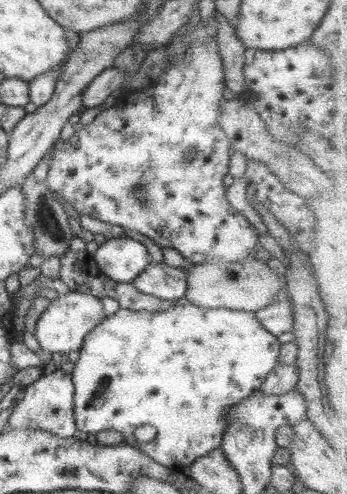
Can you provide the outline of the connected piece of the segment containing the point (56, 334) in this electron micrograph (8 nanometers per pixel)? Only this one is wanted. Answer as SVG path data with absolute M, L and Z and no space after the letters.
M70 290L68 294L59 295L56 300L52 300L48 308L38 317L34 336L40 343L42 350L50 354L63 355L80 351L86 334L96 328L104 320L104 317L105 312L100 299L90 294L81 294Z

